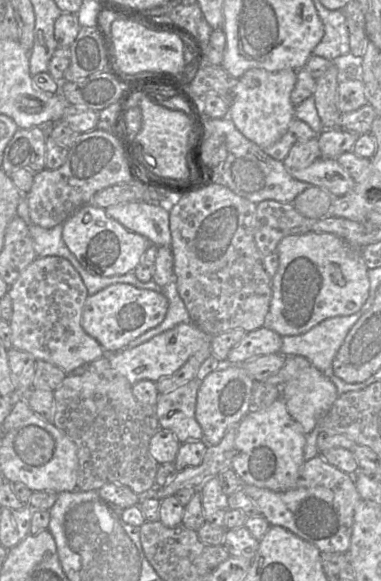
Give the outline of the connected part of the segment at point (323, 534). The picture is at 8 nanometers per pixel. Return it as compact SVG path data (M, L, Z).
M321 456L306 460L300 470L295 485L284 492L276 492L253 485L244 485L244 492L255 502L259 516L265 518L271 526L281 526L301 539L316 546L321 553L346 553L350 547L354 512L362 500L352 474L345 473L329 464Z

